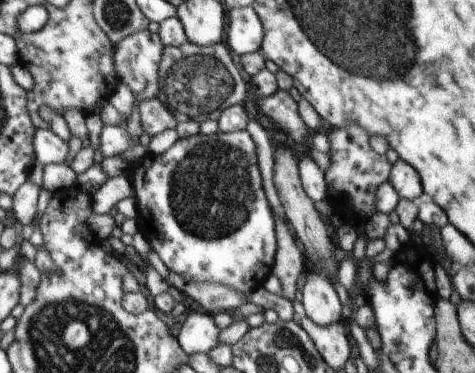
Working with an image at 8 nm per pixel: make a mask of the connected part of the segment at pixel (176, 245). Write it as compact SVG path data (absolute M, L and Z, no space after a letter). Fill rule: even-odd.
M238 130L232 132L217 132L215 134L195 134L187 138L179 138L170 151L166 151L162 155L149 152L147 155L138 160L134 171L130 175L136 187L136 196L138 197L138 223L140 223L140 232L142 232L150 240L153 249L158 251L158 255L164 259L164 263L168 265L170 271L182 275L186 281L198 281L200 283L220 283L220 285L228 285L238 293L251 294L256 292L264 285L266 277L272 271L272 263L275 262L276 249L278 249L278 241L276 241L276 227L274 227L274 219L272 219L272 211L268 207L268 201L264 197L262 191L262 179L260 179L260 171L258 171L258 161L256 161L256 145L252 141L252 137L248 135L248 131Z

